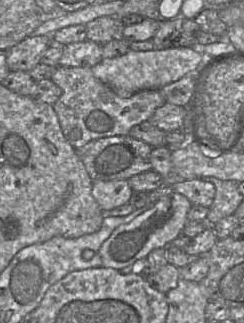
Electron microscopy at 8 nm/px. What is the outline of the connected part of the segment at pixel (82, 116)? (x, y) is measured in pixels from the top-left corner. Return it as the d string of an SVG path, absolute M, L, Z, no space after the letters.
M58 66L51 80L62 90L52 106L65 138L75 149L98 138L128 135L133 126L149 120L154 111L165 103L157 89L141 90L130 97L122 98L95 77L91 68L87 67Z

